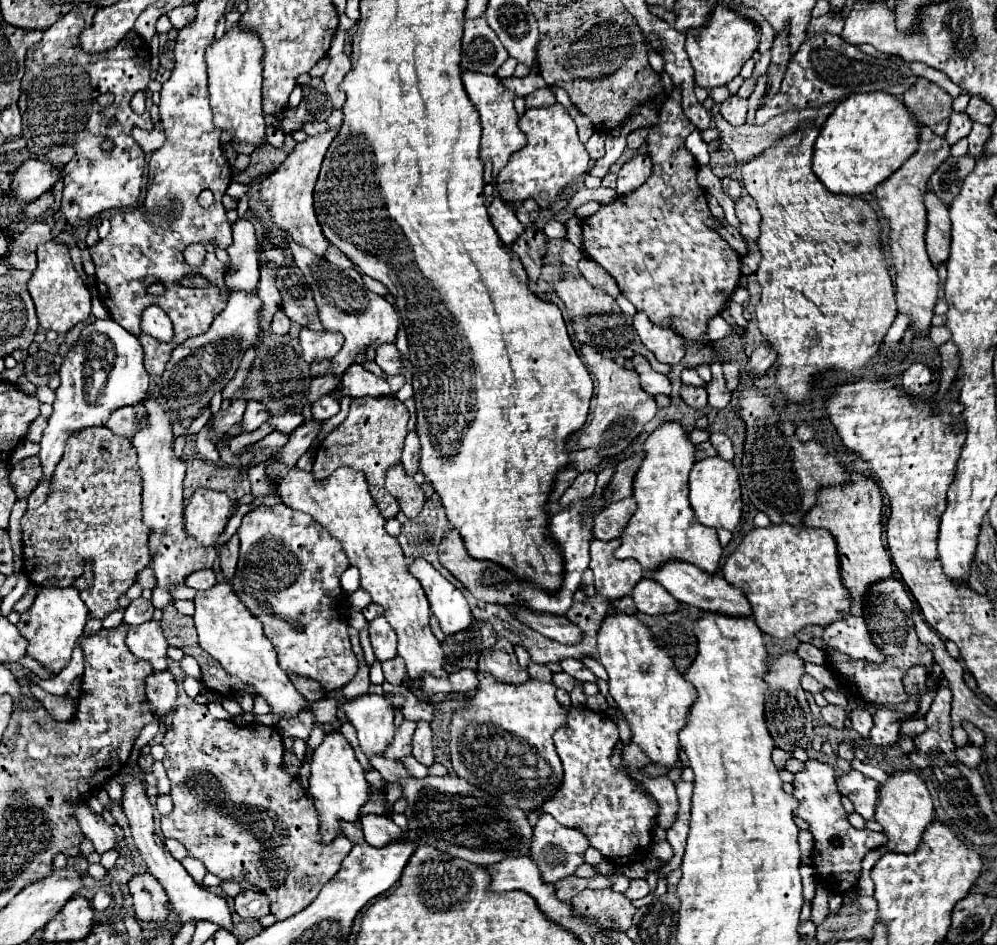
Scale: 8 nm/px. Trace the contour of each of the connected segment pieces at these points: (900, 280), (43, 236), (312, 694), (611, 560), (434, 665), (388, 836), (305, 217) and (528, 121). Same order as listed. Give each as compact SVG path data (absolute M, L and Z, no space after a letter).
M921 128L921 144L919 150L881 186L877 186L875 196L881 206L881 212L891 224L891 252L895 260L895 300L897 310L907 312L911 316L911 326L915 332L925 332L931 326L933 308L937 304L937 290L939 290L939 276L929 262L925 250L925 230L927 230L927 210L923 204L923 196L927 192L927 182L931 174L939 168L943 160L951 156L949 144L945 138L933 134L931 128Z
M35 220L33 224L29 224L17 236L17 240L11 246L7 262L13 268L17 268L17 270L29 270L29 272L33 272L37 268L37 258L35 258L37 246L43 244L43 242L49 242L53 238L55 236L51 232L51 226L45 224L45 222L41 222L41 220Z
M289 674L289 678L291 678L291 682L297 686L297 690L299 690L301 694L305 694L307 700L315 702L315 700L325 698L325 690L323 690L321 684L317 684L315 680L309 680L309 678L305 678L305 676L293 676L293 674Z
M619 540L591 542L591 564L589 568L595 574L595 590L597 594L613 600L631 594L635 584L643 578L643 568L637 560L617 560L613 556Z
M273 462L267 466L267 476L273 482L275 496L281 498L287 506L299 512L307 512L319 522L323 528L331 532L341 544L351 562L351 566L361 572L361 588L367 590L373 602L385 608L385 618L395 628L399 636L399 656L407 664L409 682L417 682L423 672L429 672L437 678L447 678L449 674L443 670L443 648L441 642L433 636L429 628L429 602L421 588L421 582L411 576L405 564L403 550L395 536L385 532L385 518L381 516L375 500L369 494L369 486L365 474L353 468L337 468L329 478L315 480L311 472L289 468L281 462Z
M365 814L361 816L361 828L365 834L365 842L369 842L375 848L387 846L399 838L405 838L407 834L385 814Z
M331 128L323 134L317 134L317 136L307 136L305 142L299 142L293 152L285 158L285 162L267 178L263 180L261 184L261 200L269 206L271 210L271 216L273 216L273 222L287 230L287 234L299 244L299 246L305 246L309 250L313 250L317 256L323 256L327 246L329 246L329 240L325 240L321 228L319 228L319 222L315 218L315 210L313 210L313 186L317 182L317 176L319 176L319 168L321 168L321 162L323 162L323 156L331 144L331 140L335 138L337 130Z
M561 106L529 108L519 120L521 132L527 136L527 146L513 152L507 166L501 168L497 178L497 190L509 206L521 206L525 198L535 198L539 206L551 204L559 192L571 186L589 168L589 156L585 146L577 138L577 126L569 112Z

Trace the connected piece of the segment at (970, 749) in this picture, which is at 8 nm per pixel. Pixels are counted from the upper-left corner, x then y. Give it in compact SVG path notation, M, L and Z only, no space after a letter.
M967 744L967 746L963 746L963 748L957 748L957 758L959 758L965 766L969 766L969 768L977 768L977 766L981 764L981 748L971 746L971 744Z

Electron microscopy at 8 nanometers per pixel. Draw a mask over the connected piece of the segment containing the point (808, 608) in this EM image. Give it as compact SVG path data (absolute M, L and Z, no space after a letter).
M769 524L767 528L753 528L743 536L743 542L727 558L723 566L723 578L743 590L753 608L753 618L761 632L773 638L787 638L797 634L809 624L829 626L849 610L849 594L841 584L837 542L829 530L791 526L791 524Z

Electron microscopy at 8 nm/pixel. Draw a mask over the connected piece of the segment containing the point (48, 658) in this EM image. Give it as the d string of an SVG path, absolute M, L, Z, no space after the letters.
M39 588L39 594L29 612L21 614L17 630L29 642L27 656L35 658L47 672L59 674L71 660L71 652L77 638L83 634L83 626L89 618L85 602L79 598L77 588Z

